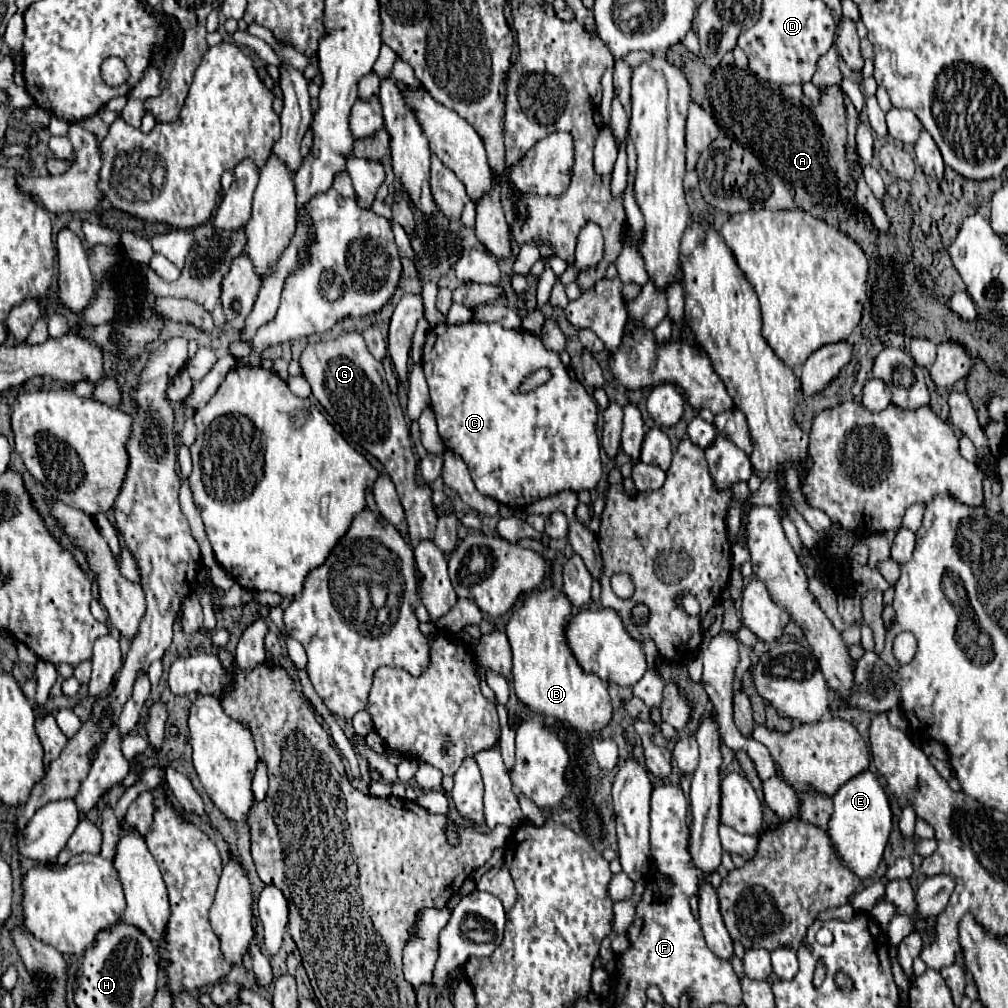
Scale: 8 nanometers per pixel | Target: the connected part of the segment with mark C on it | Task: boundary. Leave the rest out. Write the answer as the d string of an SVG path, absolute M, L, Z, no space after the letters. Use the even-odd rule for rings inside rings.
M470 320L466 324L456 324L456 326L442 322L442 324L438 324L438 326L428 330L426 344L424 344L424 350L422 350L422 368L424 368L424 374L426 374L428 388L430 388L430 400L432 400L430 406L432 406L434 414L436 414L440 438L442 438L444 446L446 446L446 450L450 450L452 454L460 456L466 462L466 466L470 470L470 476L472 476L472 482L476 484L480 494L484 494L488 498L494 498L496 502L506 504L512 510L524 510L530 504L534 504L536 500L542 500L542 498L552 496L552 494L558 494L562 490L572 490L572 492L592 490L600 482L600 478L602 478L602 462L600 462L600 442L598 442L598 436L596 436L596 418L598 418L596 402L584 390L582 384L578 384L578 382L568 378L568 372L566 372L566 366L560 360L560 354L552 352L552 350L546 350L538 336L534 336L534 334L530 334L526 330L502 328L498 322L476 322L476 320ZM540 368L548 368L552 372L550 380L546 384L538 386L536 390L532 390L528 394L522 394L518 390L520 382L526 376L530 376L532 372L540 370Z

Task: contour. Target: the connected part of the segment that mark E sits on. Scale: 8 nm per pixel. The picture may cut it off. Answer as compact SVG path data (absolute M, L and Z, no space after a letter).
M870 770L860 772L858 776L850 778L836 794L834 794L834 814L830 818L830 838L838 850L838 856L858 874L860 878L870 878L884 854L892 832L892 810L884 786L880 784L878 776Z

